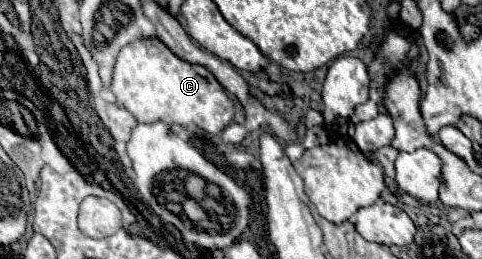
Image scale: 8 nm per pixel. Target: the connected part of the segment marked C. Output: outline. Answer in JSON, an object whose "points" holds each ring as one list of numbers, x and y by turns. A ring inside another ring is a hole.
{"points":[[141,38,121,48,115,62,111,92,141,124,195,124,209,134,219,134,235,116,235,104,215,76,207,68,175,56,159,38]]}

